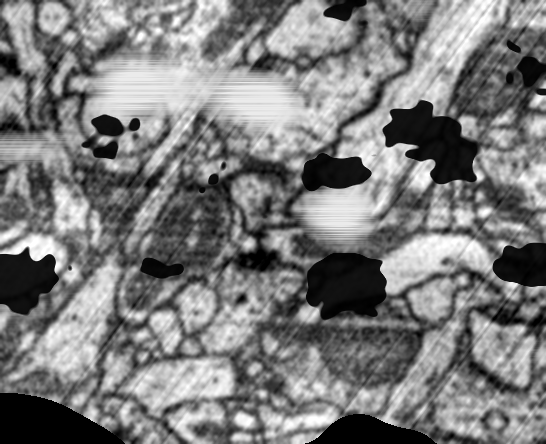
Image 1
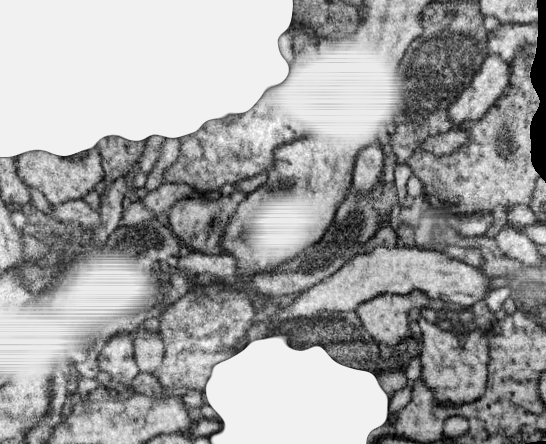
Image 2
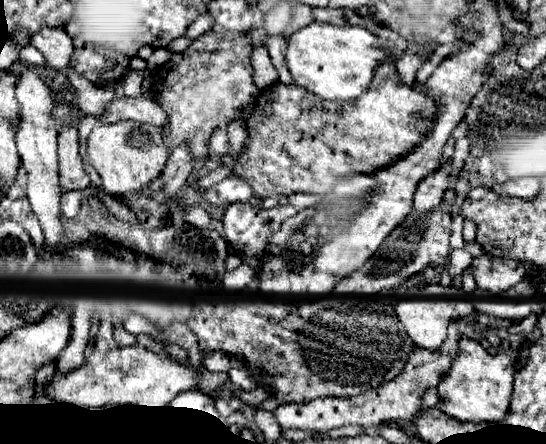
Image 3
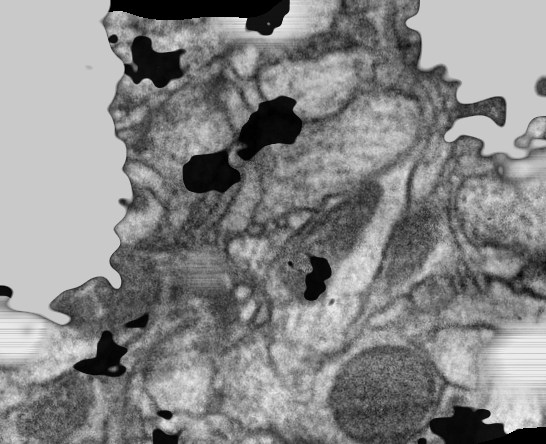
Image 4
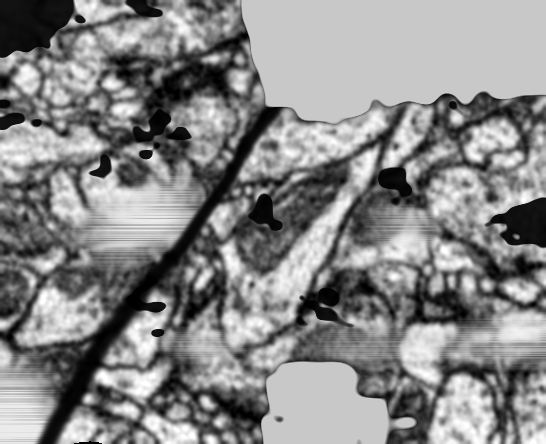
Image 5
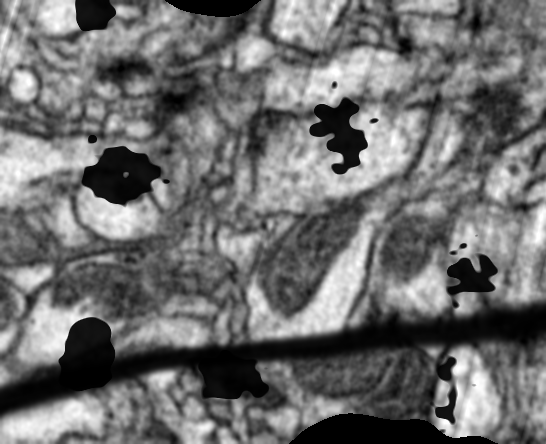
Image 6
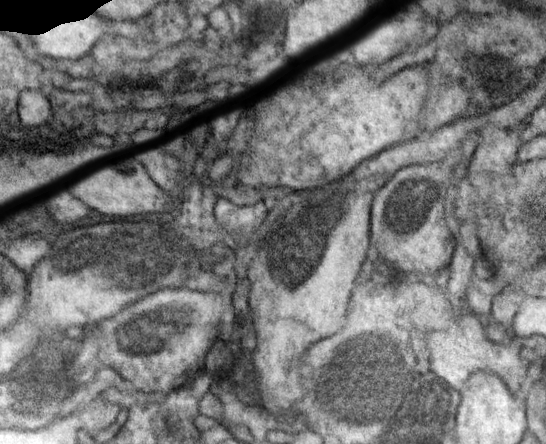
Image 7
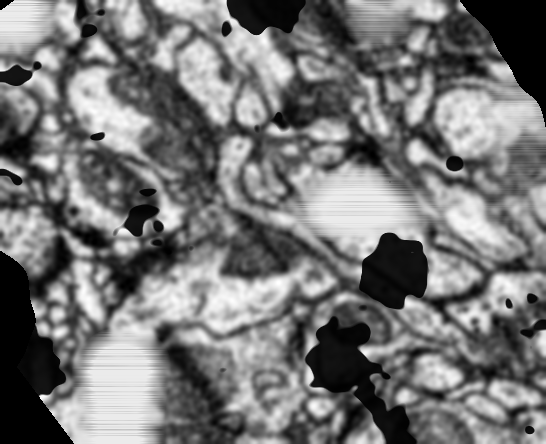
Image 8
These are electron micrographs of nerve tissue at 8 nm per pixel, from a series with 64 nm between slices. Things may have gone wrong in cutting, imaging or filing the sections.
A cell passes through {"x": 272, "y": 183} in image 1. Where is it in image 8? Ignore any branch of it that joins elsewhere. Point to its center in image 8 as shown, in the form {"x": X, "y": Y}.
{"x": 251, "y": 176}

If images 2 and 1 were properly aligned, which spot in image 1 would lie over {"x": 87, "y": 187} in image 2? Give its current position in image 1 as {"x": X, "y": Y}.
{"x": 151, "y": 145}

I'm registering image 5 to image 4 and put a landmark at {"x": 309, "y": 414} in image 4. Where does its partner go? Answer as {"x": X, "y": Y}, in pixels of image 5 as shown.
{"x": 258, "y": 387}

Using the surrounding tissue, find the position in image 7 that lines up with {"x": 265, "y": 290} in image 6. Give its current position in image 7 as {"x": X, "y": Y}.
{"x": 268, "y": 266}

